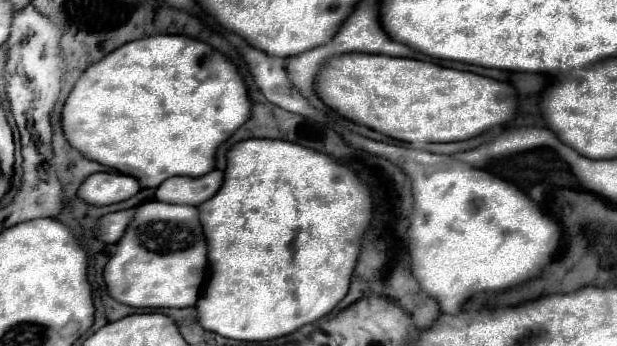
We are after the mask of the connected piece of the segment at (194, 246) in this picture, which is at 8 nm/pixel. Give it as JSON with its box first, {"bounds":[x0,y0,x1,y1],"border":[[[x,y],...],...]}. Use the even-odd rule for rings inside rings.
{"bounds":[104,201,206,307],"border":[[[144,201],[136,207],[132,223],[116,243],[104,267],[104,281],[110,297],[130,307],[192,307],[198,301],[206,263],[206,237],[198,209]]]}

